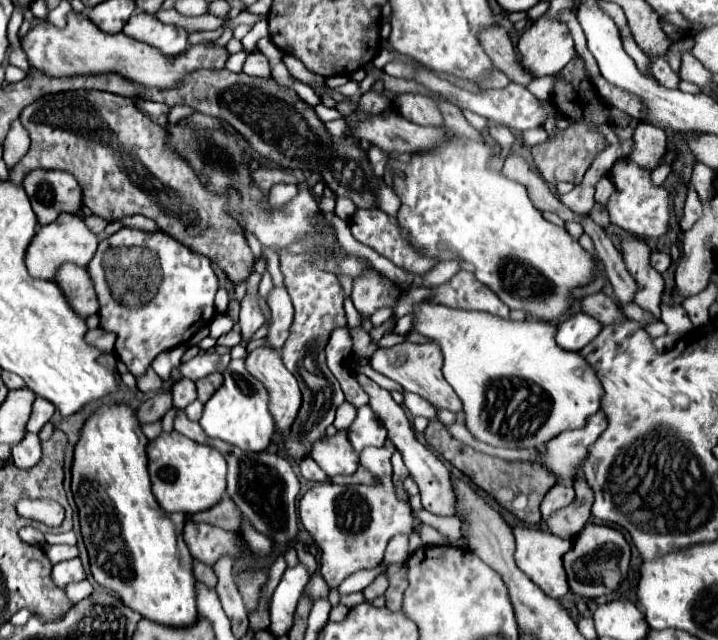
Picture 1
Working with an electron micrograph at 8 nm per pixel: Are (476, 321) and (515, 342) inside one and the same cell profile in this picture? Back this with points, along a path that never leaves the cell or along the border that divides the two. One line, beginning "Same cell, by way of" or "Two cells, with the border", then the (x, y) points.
Same cell, by way of (496, 338)

